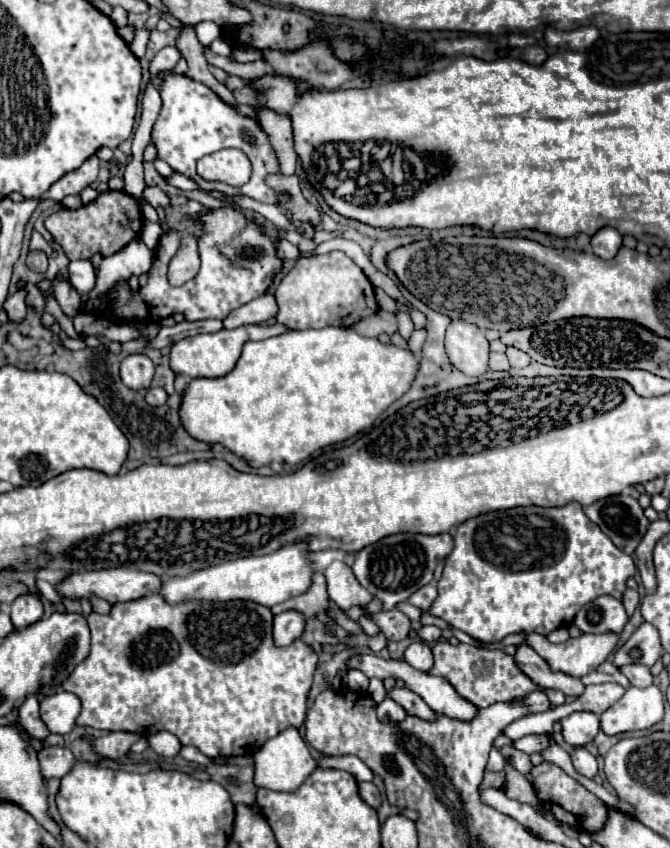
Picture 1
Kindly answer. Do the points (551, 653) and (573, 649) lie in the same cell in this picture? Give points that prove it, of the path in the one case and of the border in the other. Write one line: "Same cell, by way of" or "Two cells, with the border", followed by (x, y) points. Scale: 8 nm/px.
Same cell, by way of (556, 655)

